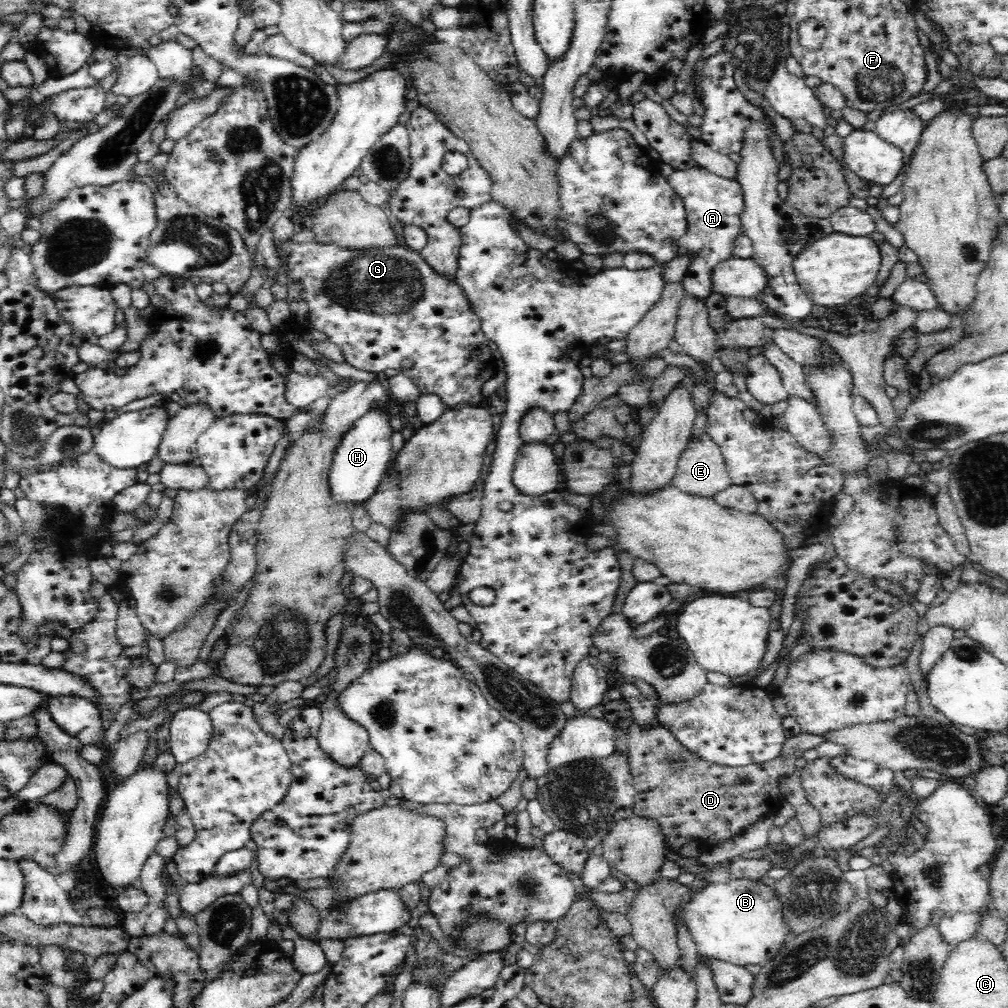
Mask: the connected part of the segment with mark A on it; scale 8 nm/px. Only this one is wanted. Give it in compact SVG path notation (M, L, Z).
M700 166L688 170L676 170L667 176L669 185L685 204L689 228L678 240L678 256L690 255L690 266L682 280L689 296L705 297L713 293L710 274L716 264L732 258L733 242L741 234L741 214L744 209L740 183L731 178L718 176Z

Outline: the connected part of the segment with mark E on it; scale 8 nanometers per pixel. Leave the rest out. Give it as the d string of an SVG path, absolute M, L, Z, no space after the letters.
M709 433L690 440L677 463L673 485L681 492L706 498L732 485L721 449Z

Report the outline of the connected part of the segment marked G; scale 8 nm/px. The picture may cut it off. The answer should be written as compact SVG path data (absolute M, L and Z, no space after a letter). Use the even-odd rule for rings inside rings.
M276 242L276 246L280 248L280 260L284 262L286 258L286 266L288 266L288 274L290 274L290 280L298 278L302 280L304 284L304 292L300 298L306 298L308 306L310 306L310 312L307 318L310 318L311 330L318 330L321 334L326 335L326 338L334 344L337 344L343 351L345 360L350 366L360 368L360 370L366 370L368 372L379 373L386 370L386 368L395 368L400 373L405 374L414 383L414 386L418 387L418 391L422 395L438 395L438 398L442 399L442 403L446 405L446 408L458 407L461 404L469 404L475 407L480 406L484 400L484 396L480 392L481 386L490 378L494 378L499 372L496 358L488 349L489 340L485 337L485 334L481 330L481 320L479 316L470 308L470 303L466 298L465 292L461 289L461 285L456 282L456 279L448 277L446 273L434 272L434 269L426 264L424 257L420 251L408 249L400 245L384 245L382 248L366 248L366 249L348 249L342 248L340 245L334 244L290 244L290 242ZM404 360L412 360L414 362L412 368L404 369L402 362Z

